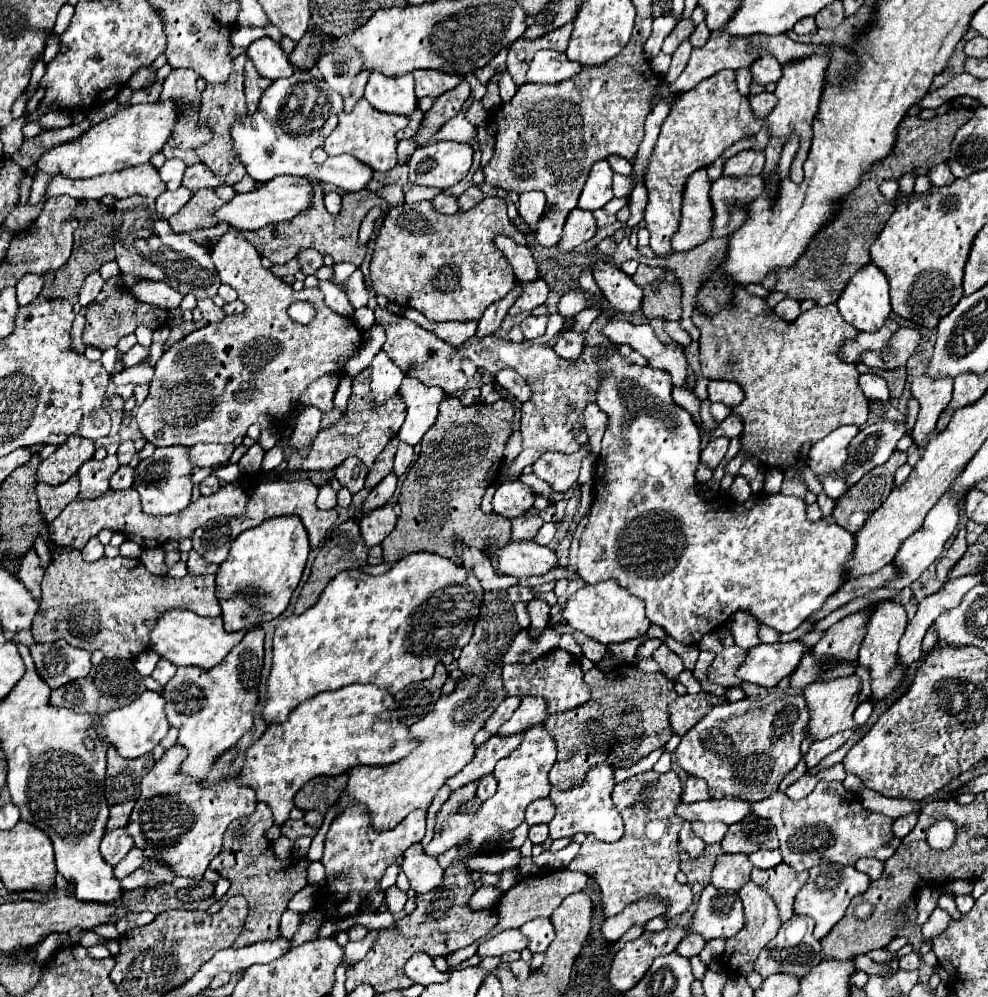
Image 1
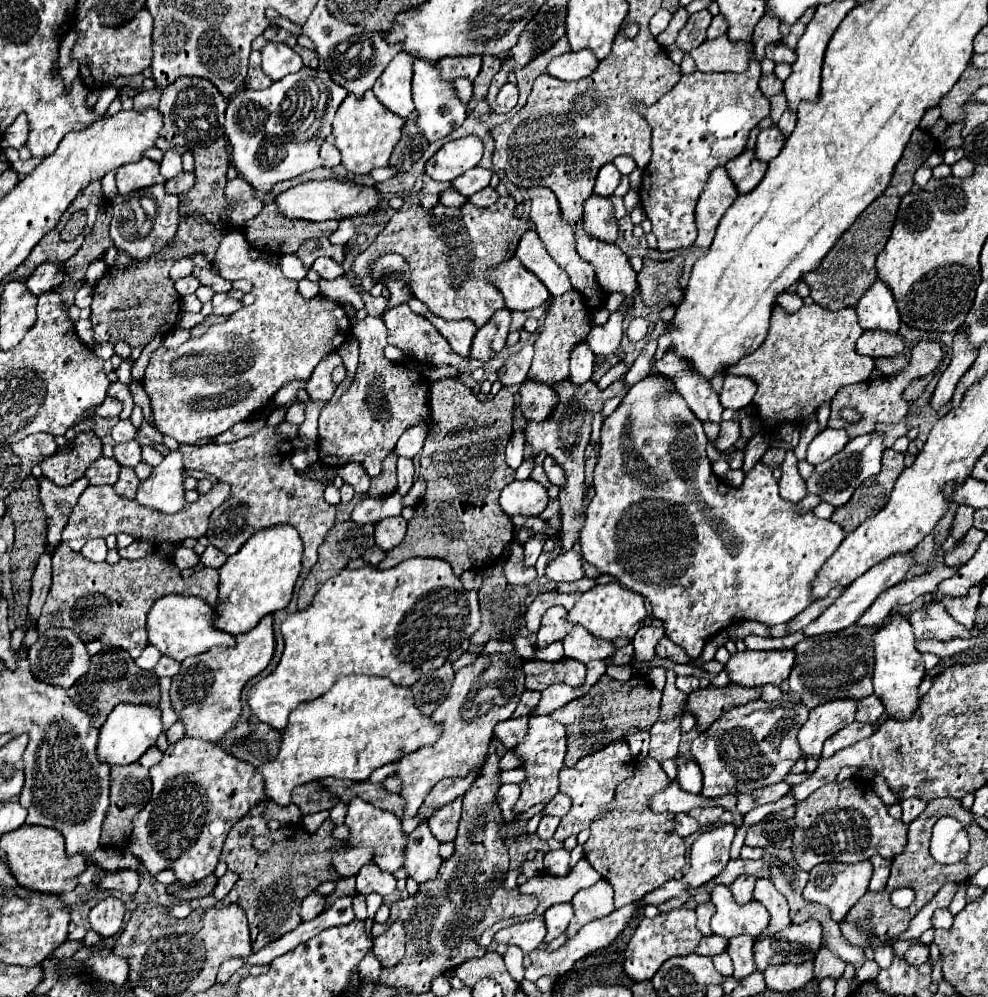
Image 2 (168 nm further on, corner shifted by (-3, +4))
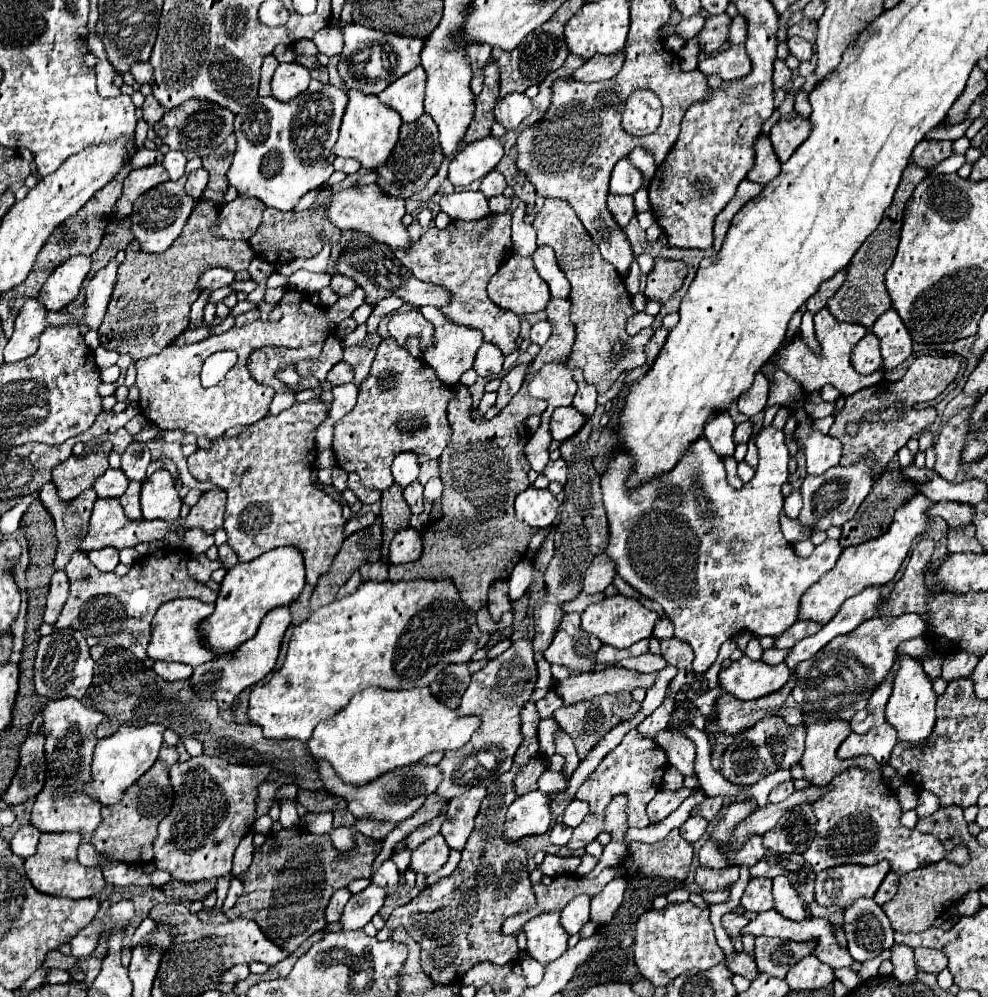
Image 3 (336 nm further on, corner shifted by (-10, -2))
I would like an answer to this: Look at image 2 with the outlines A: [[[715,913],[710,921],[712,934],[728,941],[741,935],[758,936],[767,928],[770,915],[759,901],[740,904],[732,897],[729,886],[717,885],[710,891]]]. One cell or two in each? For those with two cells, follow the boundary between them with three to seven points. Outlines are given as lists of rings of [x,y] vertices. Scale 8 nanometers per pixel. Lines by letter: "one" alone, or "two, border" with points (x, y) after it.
A: one

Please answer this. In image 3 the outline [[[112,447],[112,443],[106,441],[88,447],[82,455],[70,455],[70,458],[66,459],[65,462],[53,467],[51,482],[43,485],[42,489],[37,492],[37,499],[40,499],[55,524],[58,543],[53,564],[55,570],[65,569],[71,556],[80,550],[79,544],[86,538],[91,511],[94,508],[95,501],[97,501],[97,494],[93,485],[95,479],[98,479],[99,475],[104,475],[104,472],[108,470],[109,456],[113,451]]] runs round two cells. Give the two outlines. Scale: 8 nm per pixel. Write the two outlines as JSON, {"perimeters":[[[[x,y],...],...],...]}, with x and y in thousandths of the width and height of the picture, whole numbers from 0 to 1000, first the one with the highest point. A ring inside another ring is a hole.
{"perimeters":[[[[110,442],[91,447],[83,456],[71,456],[66,463],[52,471],[52,484],[55,484],[62,503],[73,503],[87,490],[94,489],[96,480],[110,469],[110,457],[114,452]]],[[[49,483],[37,493],[37,501],[40,501],[56,526],[59,547],[54,569],[65,572],[87,540],[92,513],[98,503],[97,492],[95,489],[87,490],[73,503],[62,503],[55,484]]]]}

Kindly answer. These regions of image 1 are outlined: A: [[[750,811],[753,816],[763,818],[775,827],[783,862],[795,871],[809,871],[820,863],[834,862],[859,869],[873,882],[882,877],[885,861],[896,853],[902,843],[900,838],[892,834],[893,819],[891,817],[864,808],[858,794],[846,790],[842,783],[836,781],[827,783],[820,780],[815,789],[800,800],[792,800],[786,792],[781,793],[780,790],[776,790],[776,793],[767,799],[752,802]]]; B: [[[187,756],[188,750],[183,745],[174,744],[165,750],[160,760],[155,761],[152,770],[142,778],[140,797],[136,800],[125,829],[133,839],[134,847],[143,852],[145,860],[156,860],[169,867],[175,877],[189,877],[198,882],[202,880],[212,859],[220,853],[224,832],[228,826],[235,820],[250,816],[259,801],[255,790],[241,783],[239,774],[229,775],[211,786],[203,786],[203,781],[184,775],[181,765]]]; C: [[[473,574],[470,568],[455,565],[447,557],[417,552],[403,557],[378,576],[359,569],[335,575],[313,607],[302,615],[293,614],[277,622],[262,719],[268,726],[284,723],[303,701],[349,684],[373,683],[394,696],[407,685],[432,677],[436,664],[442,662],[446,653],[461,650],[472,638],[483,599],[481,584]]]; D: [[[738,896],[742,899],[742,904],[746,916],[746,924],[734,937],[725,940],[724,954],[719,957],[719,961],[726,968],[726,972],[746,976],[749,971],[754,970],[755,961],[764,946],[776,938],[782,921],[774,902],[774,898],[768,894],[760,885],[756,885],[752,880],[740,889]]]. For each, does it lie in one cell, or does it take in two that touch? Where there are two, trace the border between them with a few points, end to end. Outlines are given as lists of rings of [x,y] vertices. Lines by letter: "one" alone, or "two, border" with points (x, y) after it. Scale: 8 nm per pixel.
A: two, border (884, 862), (878, 858), (863, 857), (852, 865)
B: one
C: one
D: one

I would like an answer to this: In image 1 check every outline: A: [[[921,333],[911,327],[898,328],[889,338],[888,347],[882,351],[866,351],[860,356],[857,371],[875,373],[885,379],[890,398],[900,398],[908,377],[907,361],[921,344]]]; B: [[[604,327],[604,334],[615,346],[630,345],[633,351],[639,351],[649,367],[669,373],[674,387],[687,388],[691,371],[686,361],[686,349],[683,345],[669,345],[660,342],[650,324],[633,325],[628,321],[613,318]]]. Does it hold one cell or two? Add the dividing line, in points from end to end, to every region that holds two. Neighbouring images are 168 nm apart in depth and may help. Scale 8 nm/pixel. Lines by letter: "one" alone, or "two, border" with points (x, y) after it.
A: two, border (861, 362), (870, 367), (880, 368), (904, 366)
B: one

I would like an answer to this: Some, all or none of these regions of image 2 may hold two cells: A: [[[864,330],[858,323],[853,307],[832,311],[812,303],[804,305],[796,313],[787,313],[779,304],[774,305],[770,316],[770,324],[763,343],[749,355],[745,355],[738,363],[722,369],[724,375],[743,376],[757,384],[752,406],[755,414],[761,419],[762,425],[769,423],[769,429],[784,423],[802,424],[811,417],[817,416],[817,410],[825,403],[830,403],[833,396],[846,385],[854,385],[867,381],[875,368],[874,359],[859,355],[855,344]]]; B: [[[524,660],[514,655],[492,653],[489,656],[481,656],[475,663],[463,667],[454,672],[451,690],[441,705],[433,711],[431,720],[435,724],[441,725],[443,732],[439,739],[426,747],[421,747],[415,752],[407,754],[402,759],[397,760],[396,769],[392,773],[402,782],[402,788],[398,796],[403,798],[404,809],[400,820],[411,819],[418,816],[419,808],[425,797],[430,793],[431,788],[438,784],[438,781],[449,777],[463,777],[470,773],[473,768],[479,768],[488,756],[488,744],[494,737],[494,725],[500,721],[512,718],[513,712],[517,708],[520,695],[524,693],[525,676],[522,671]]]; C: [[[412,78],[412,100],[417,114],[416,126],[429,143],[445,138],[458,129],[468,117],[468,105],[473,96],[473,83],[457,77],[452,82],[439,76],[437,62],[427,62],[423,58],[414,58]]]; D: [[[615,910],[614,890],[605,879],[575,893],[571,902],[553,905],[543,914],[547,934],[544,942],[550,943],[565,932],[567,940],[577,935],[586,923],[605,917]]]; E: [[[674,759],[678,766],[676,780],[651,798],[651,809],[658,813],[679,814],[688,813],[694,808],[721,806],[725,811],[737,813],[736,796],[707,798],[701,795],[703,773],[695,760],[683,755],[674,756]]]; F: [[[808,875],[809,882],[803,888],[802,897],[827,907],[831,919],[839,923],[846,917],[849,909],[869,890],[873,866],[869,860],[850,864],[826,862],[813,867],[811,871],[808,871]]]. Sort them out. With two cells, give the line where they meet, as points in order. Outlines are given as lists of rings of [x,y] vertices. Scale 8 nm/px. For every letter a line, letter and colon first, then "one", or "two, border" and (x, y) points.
A: one
B: one
C: two, border (452, 82), (451, 85), (454, 93), (466, 108)
D: two, border (570, 902), (572, 916), (564, 931)
E: two, border (676, 780), (688, 792), (700, 794)
F: one

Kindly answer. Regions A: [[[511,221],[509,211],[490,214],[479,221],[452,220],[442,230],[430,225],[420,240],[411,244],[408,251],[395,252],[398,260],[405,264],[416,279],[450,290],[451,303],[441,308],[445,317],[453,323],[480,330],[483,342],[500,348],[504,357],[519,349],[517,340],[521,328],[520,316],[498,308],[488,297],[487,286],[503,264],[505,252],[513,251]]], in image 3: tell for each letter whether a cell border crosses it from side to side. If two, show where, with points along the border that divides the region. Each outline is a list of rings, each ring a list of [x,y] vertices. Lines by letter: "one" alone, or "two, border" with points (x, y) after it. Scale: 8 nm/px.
A: one

